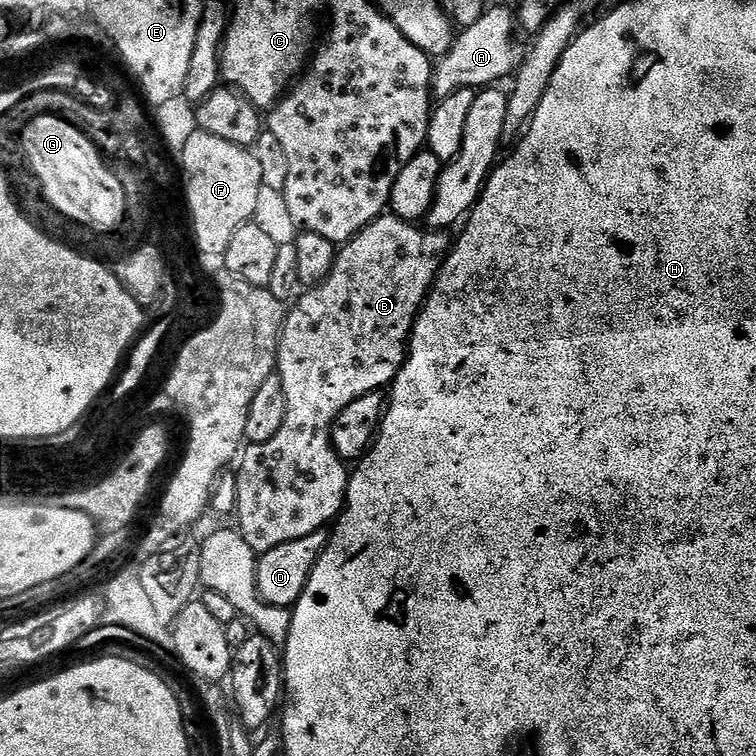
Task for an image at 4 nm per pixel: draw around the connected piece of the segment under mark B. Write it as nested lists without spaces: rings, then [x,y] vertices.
[[[391,214],[379,216],[372,224],[368,224],[354,239],[349,240],[337,251],[336,261],[327,278],[319,281],[315,286],[309,287],[312,289],[309,292],[307,289],[300,299],[287,309],[284,317],[284,329],[280,331],[280,349],[276,355],[278,375],[282,382],[282,390],[286,394],[286,422],[282,422],[278,434],[274,434],[274,438],[270,438],[270,442],[248,444],[238,456],[240,469],[235,469],[234,472],[236,478],[234,517],[236,516],[237,520],[235,523],[238,525],[238,530],[242,534],[246,546],[250,546],[250,550],[254,550],[257,554],[269,552],[274,550],[274,546],[282,546],[286,542],[294,542],[298,538],[306,538],[306,534],[314,534],[327,529],[343,512],[348,498],[350,468],[334,450],[332,424],[338,418],[338,414],[342,414],[342,410],[346,410],[346,406],[350,406],[350,402],[354,402],[354,398],[362,398],[362,394],[381,391],[396,379],[401,366],[408,359],[408,341],[412,338],[412,328],[420,316],[420,309],[423,308],[425,300],[428,299],[428,294],[431,292],[437,276],[440,275],[440,268],[443,267],[444,260],[451,252],[454,243],[453,237],[451,235],[448,237],[449,233],[447,231],[421,228],[415,223],[400,220]]]

